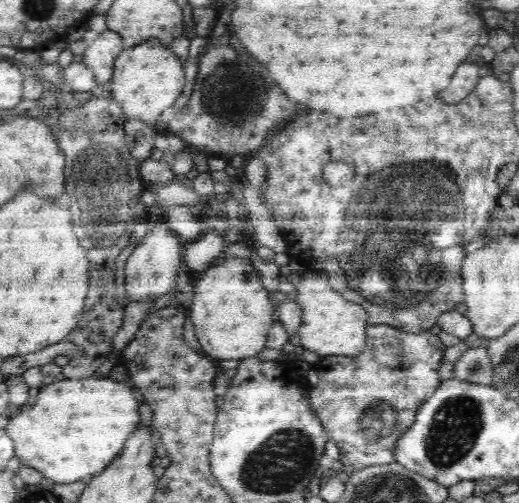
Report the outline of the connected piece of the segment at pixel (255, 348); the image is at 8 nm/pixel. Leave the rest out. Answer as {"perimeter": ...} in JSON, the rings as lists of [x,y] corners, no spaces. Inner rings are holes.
{"perimeter":[[[224,258],[220,266],[206,269],[206,272],[198,278],[196,284],[196,294],[188,308],[188,317],[194,325],[194,332],[202,350],[207,357],[216,362],[222,360],[244,360],[256,357],[264,348],[271,326],[275,323],[272,318],[272,308],[270,295],[264,290],[263,282],[260,282],[260,273],[242,258]]]}

